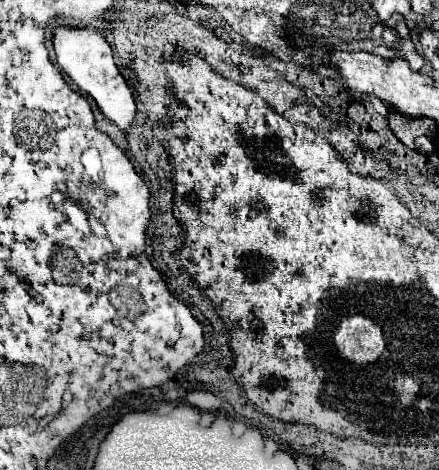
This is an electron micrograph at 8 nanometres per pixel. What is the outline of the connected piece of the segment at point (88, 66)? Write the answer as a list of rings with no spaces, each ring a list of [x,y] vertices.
[[[57,28],[53,36],[53,46],[57,52],[57,62],[63,68],[63,72],[79,86],[79,90],[87,92],[97,102],[99,110],[113,124],[117,124],[127,134],[137,122],[137,102],[133,98],[131,88],[127,86],[127,80],[123,78],[113,60],[113,50],[109,42],[95,30]]]

